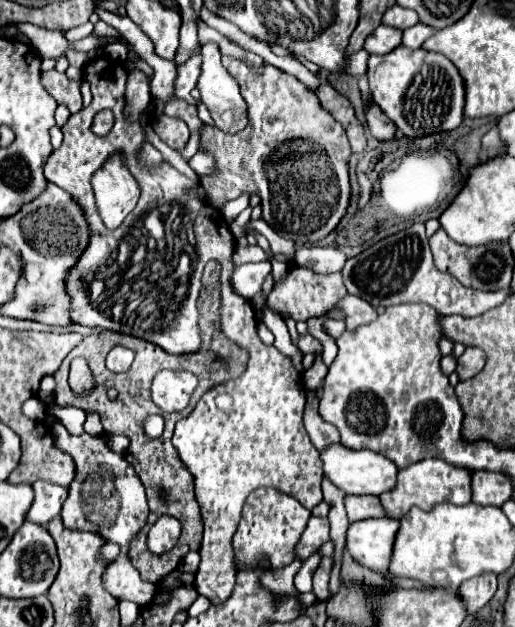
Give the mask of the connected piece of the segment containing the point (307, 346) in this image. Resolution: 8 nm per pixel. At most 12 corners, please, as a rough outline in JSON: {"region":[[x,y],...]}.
{"region":[[311,334],[299,338],[303,354],[321,352],[323,346]]}

